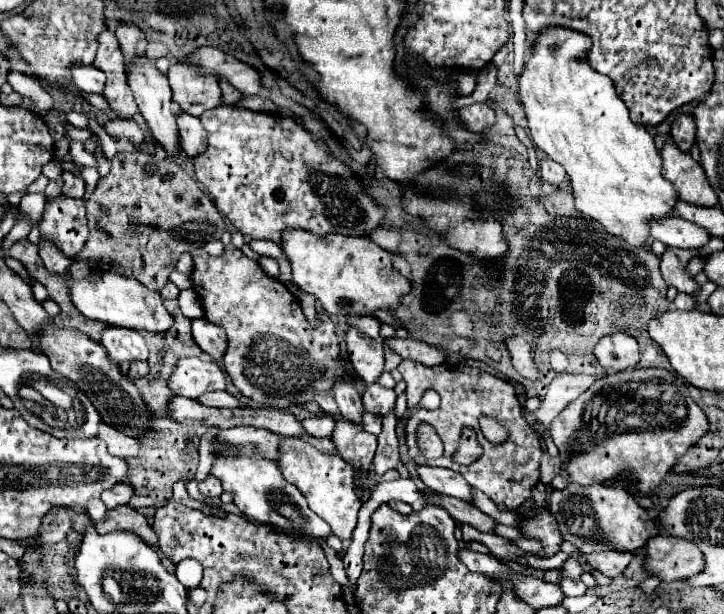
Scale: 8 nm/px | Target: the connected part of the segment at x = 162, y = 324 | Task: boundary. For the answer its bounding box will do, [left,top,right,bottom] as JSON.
[71,271,173,333]

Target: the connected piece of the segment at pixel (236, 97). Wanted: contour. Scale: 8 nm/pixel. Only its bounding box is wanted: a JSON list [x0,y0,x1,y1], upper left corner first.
[219,79,243,103]

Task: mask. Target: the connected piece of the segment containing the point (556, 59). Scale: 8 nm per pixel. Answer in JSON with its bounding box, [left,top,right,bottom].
[519,25,679,247]

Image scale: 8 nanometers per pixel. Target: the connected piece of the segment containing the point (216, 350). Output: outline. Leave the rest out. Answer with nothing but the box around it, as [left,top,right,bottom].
[193,319,227,359]

